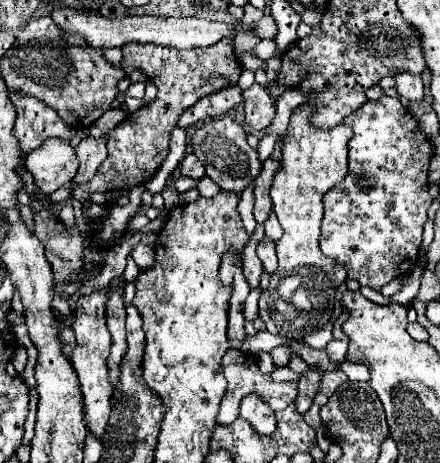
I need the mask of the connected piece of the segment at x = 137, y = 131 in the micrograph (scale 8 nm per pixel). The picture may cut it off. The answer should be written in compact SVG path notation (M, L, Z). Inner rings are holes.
M226 36L214 46L196 48L196 50L176 50L164 46L148 46L148 44L126 44L122 48L124 70L144 70L148 78L158 86L158 96L130 114L118 128L114 128L108 136L108 158L100 164L96 176L72 190L74 200L88 202L94 192L106 190L126 190L138 184L146 184L164 164L170 152L170 132L176 128L180 116L192 108L204 96L210 96L226 86L238 84L242 74L242 66L234 52L234 36Z

